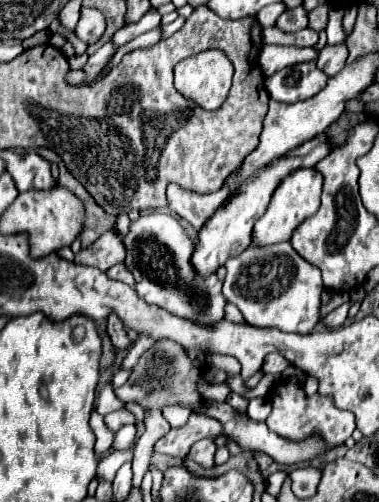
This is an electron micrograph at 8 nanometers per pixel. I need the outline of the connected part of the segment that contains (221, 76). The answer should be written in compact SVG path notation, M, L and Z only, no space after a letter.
M221 49L201 51L177 63L175 87L203 109L219 109L229 93L233 63Z

